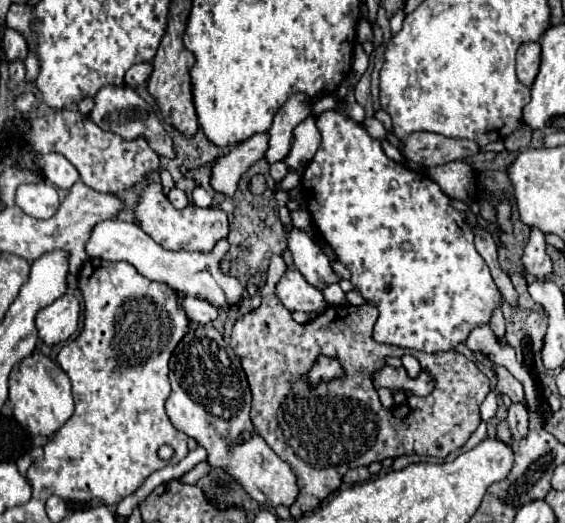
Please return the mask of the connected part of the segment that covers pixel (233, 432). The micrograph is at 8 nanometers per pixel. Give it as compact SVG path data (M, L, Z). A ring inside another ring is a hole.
M213 325L197 327L179 341L169 361L169 381L171 393L165 401L165 411L179 431L207 449L209 465L225 469L255 501L267 503L269 507L291 507L295 497L299 497L295 473L291 473L291 467L255 433L249 419L251 391L241 361ZM241 431L251 431L253 439L235 445Z

